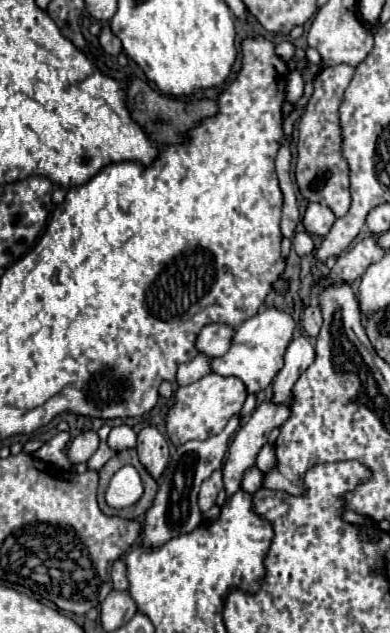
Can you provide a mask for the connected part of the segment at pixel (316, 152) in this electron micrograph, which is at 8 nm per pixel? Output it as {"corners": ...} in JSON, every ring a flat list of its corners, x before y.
{"corners":[[334,65,324,67,314,77,314,93,306,105,306,113,300,119,300,135,298,135,298,161,296,161,296,183,300,193,308,201,322,203,332,209,336,217,346,215,350,209,350,181,346,171,346,159,340,155,342,135,338,123,338,107,342,103,342,95,354,75,354,67,350,65]]}

